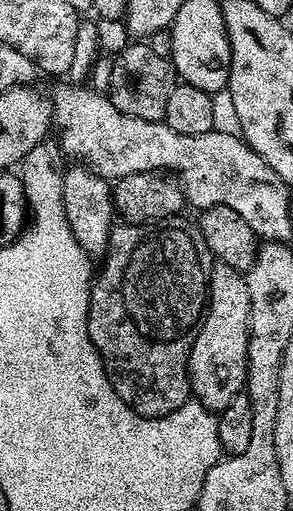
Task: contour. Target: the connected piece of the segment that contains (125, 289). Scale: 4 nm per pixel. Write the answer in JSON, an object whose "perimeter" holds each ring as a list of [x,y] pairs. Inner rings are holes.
{"perimeter":[[[183,219],[150,224],[116,223],[111,230],[107,255],[101,260],[103,269],[100,272],[98,269],[91,285],[89,338],[102,356],[103,367],[119,397],[142,416],[168,416],[193,396],[187,359],[205,315],[213,257],[198,223],[190,224]]]}

